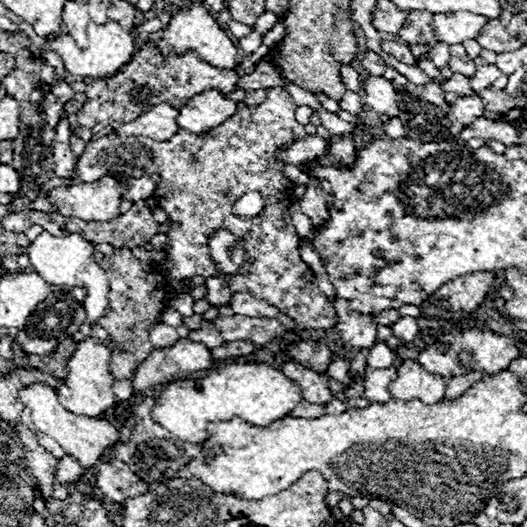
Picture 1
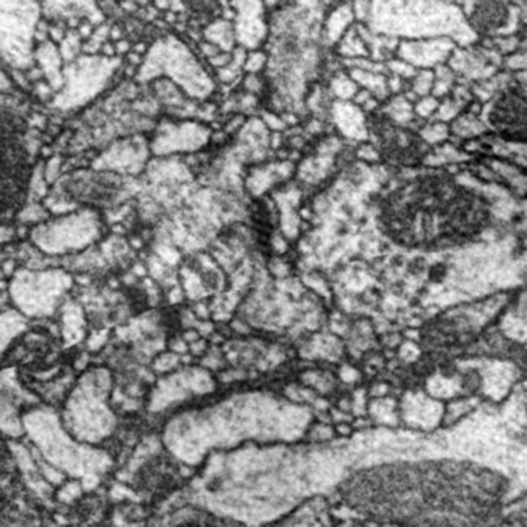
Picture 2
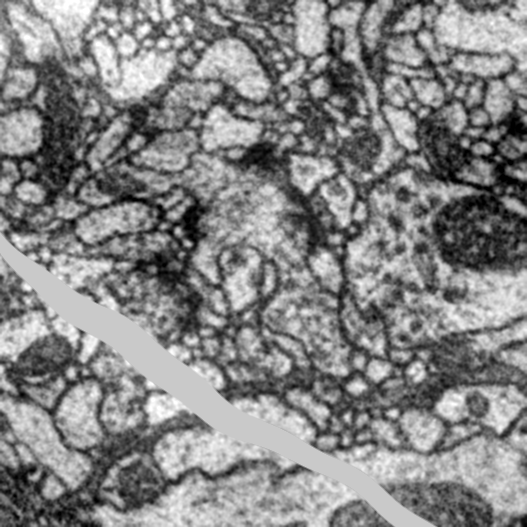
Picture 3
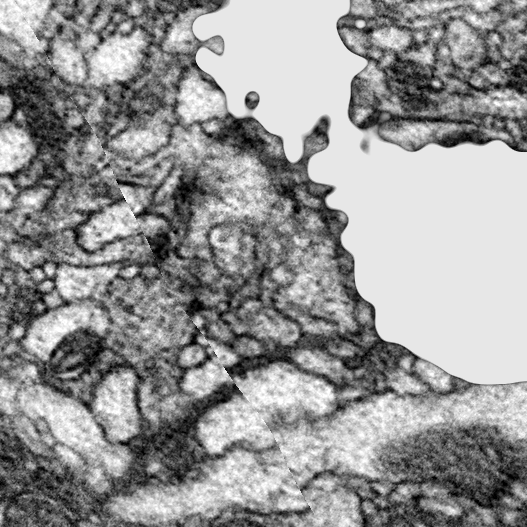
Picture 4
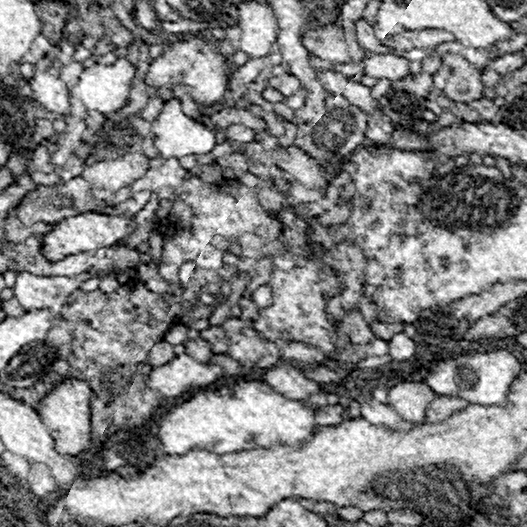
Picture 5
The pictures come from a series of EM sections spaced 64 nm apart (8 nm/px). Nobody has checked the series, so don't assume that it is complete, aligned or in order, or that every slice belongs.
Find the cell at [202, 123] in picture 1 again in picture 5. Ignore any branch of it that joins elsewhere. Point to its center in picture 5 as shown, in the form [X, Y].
[177, 135]

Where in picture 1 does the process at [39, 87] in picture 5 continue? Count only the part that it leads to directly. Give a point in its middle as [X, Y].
[76, 13]

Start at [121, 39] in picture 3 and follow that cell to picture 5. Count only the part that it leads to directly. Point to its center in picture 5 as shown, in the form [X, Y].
[72, 72]

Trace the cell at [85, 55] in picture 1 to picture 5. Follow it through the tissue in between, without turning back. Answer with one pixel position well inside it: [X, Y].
[105, 89]

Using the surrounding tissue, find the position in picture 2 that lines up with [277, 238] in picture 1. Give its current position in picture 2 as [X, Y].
[255, 268]

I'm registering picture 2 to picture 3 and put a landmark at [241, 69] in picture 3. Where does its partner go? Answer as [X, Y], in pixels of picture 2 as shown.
[185, 67]

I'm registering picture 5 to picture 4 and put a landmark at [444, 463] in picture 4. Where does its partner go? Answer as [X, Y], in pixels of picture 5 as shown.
[412, 495]

